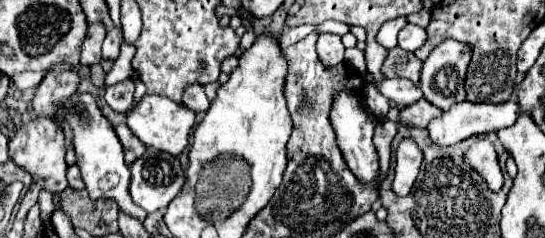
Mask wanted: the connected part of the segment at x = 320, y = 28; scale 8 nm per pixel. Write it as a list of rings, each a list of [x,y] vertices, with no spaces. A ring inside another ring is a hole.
[[[328,20],[328,22],[322,22],[322,24],[318,24],[316,26],[316,33],[332,33],[338,34],[338,36],[344,36],[346,32],[350,30],[350,26],[346,26],[346,24],[342,24],[342,22],[336,22],[336,20]]]

